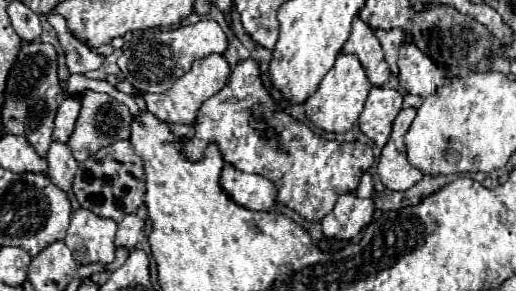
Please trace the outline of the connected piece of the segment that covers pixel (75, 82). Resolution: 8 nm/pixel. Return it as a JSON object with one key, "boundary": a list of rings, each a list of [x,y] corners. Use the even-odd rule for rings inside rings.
{"boundary":[[[71,74],[71,78],[69,78],[69,84],[67,84],[67,92],[71,94],[71,96],[79,96],[81,92],[85,92],[85,90],[95,90],[95,92],[105,92],[105,94],[109,94],[109,96],[113,96],[115,100],[119,100],[119,102],[123,102],[129,110],[131,110],[131,114],[137,118],[139,116],[139,106],[137,106],[137,102],[133,100],[133,96],[127,96],[127,94],[123,94],[123,92],[119,92],[115,86],[111,86],[109,82],[101,82],[101,80],[89,80],[89,78],[85,78],[83,74]]]}

